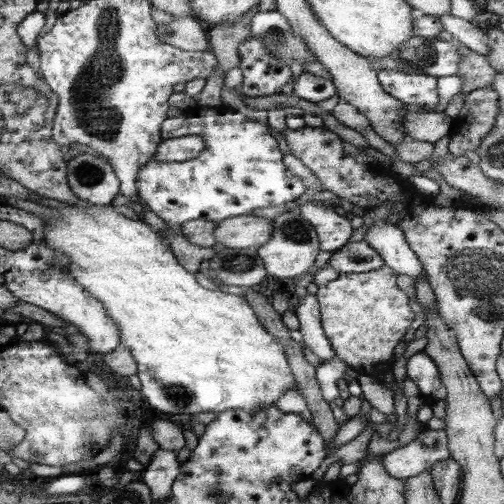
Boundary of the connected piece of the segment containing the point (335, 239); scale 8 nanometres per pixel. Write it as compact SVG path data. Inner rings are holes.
M320 201L306 202L298 211L313 224L320 238L322 251L336 252L348 244L348 239L354 232L350 225L351 218L336 213L332 204L326 205Z

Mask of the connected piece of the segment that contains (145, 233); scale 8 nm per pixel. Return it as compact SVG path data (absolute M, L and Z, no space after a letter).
M86 201L81 202L75 202L74 204L68 204L68 205L74 205L74 207L66 207L64 209L57 209L58 219L48 219L45 221L46 227L45 227L45 243L49 245L50 248L56 249L57 251L60 251L61 253L67 254L69 256L69 259L71 260L71 263L69 264L69 273L92 295L97 297L98 300L102 301L102 304L105 305L105 309L109 313L111 317L116 321L116 324L118 325L118 328L121 331L121 342L122 346L126 345L129 348L129 351L131 352L131 355L134 357L134 360L137 362L137 375L139 376L141 380L141 392L146 398L146 402L152 406L152 408L157 412L163 412L163 413L170 413L170 414L189 414L194 415L198 414L199 412L215 412L220 413L224 411L229 411L232 409L242 409L246 412L256 412L257 410L260 410L263 408L263 406L272 406L274 407L275 404L277 404L278 399L282 399L282 396L285 396L286 393L290 391L290 388L297 388L297 379L293 375L292 371L292 365L289 363L289 354L285 351L286 345L282 344L281 341L278 341L277 338L273 335L273 333L269 332L269 329L265 327L261 323L261 319L257 316L257 313L254 312L253 307L248 303L248 300L244 296L240 295L233 295L227 292L223 292L220 289L219 290L210 290L208 288L204 288L204 286L200 285L196 281L196 277L194 273L191 273L189 270L186 270L180 262L176 259L176 256L172 254L172 250L169 248L169 245L166 244L165 240L162 238L162 234L160 232L156 232L148 223L145 223L144 221L137 219L137 220L130 220L130 218L126 218L126 216L122 216L122 214L118 214L116 210L112 210L112 205L110 207L104 207L104 205L94 205L91 203L88 203Z

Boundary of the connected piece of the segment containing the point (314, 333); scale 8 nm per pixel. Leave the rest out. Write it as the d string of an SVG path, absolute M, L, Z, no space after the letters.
M307 293L302 300L293 301L298 301L294 302L292 310L298 317L299 330L308 348L317 354L322 362L332 360L336 356L320 322L321 314L316 295Z

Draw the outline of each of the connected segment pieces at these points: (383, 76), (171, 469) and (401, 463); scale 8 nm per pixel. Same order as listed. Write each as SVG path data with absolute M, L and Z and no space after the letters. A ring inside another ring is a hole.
M379 70L381 87L404 104L426 111L441 105L437 78L425 74L406 74L397 70Z
M158 449L152 460L140 472L141 481L151 490L151 500L166 500L171 493L172 485L180 472L181 462L174 451Z
M424 428L408 444L384 454L383 460L392 476L404 479L428 471L435 462L450 457L445 430Z

